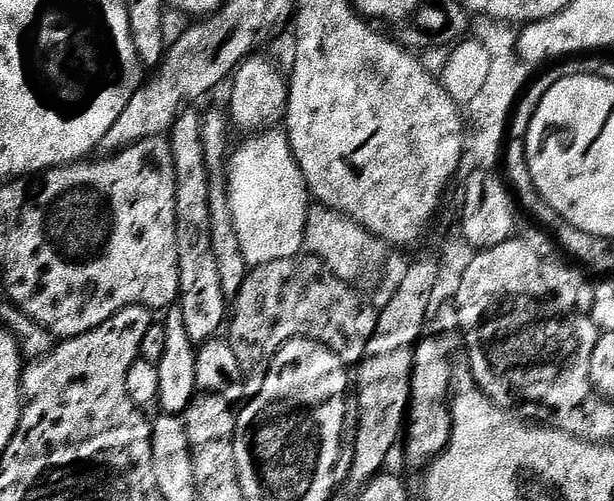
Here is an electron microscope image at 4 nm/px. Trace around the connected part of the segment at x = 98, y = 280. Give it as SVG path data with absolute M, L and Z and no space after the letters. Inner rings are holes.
M158 136L139 140L126 147L125 150L101 157L105 158L99 159L98 162L89 162L93 160L70 162L68 166L55 166L49 170L49 182L57 182L57 186L69 186L69 182L80 182L81 184L89 182L91 185L99 187L100 190L105 190L105 194L109 194L109 198L113 198L113 210L117 210L117 230L113 230L113 242L109 242L109 254L105 254L105 258L101 258L101 262L93 262L93 266L68 267L65 267L62 262L57 262L57 274L53 274L53 282L49 282L49 286L29 286L29 290L25 290L25 294L21 294L21 298L25 298L25 306L29 306L29 310L33 310L33 314L37 314L37 322L57 340L74 338L80 334L91 332L99 324L107 321L112 314L128 306L148 306L150 311L158 312L157 310L163 309L162 311L164 311L166 308L172 307L179 298L179 258L175 244L175 184L177 181L168 137Z

